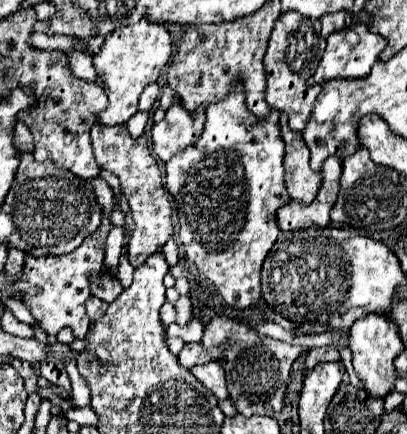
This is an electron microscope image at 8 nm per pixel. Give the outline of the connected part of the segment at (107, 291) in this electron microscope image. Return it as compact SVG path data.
M102 272L90 274L90 292L92 292L92 296L96 296L96 298L108 302L108 304L112 304L120 296L122 290L124 288L120 286L120 280L116 276L106 274L106 272L104 274Z

